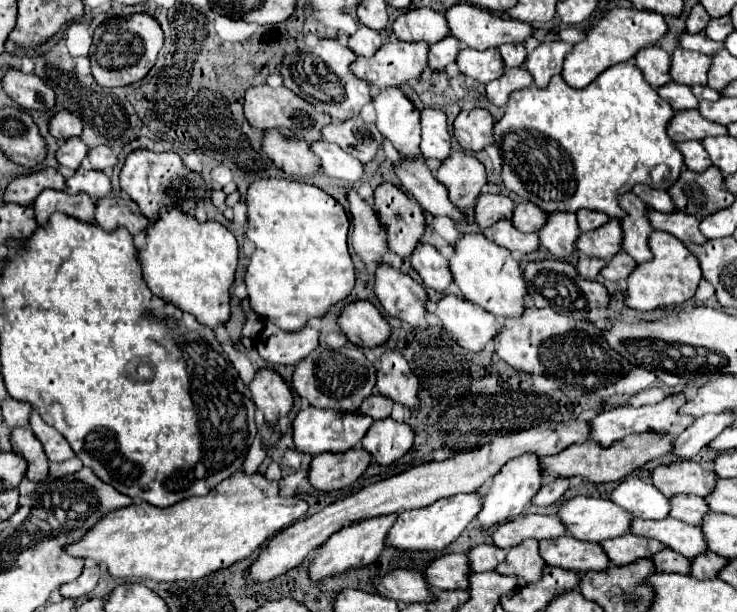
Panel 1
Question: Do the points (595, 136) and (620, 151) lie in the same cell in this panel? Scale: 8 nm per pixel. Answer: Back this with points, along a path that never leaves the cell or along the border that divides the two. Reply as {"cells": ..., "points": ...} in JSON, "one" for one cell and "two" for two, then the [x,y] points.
{"cells":"one","points":[[604,140]]}

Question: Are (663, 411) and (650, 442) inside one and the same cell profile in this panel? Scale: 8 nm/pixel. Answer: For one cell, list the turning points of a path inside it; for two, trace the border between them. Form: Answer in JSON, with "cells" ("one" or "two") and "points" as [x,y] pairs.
{"cells":"two","points":[[589,439],[594,440],[600,446],[610,447],[615,441],[622,440],[626,436],[649,431],[667,434],[672,438]]}

